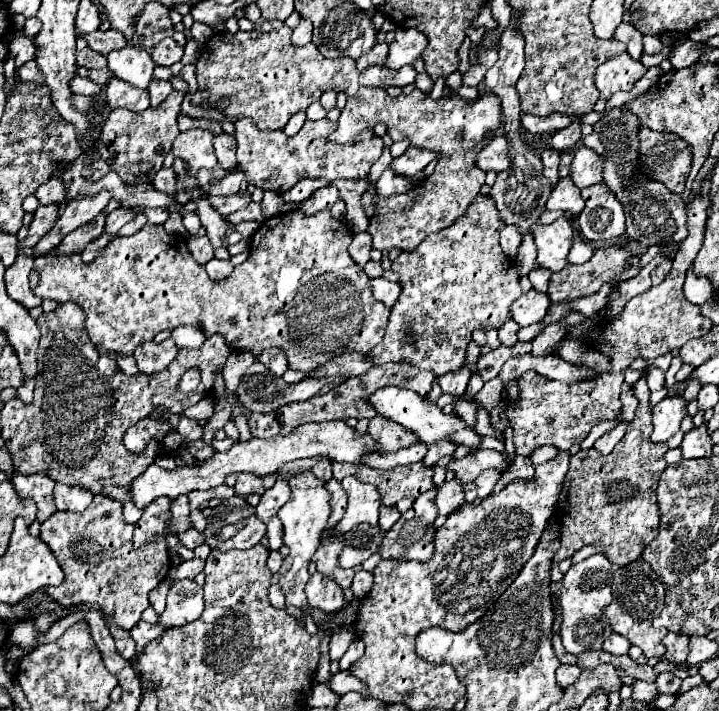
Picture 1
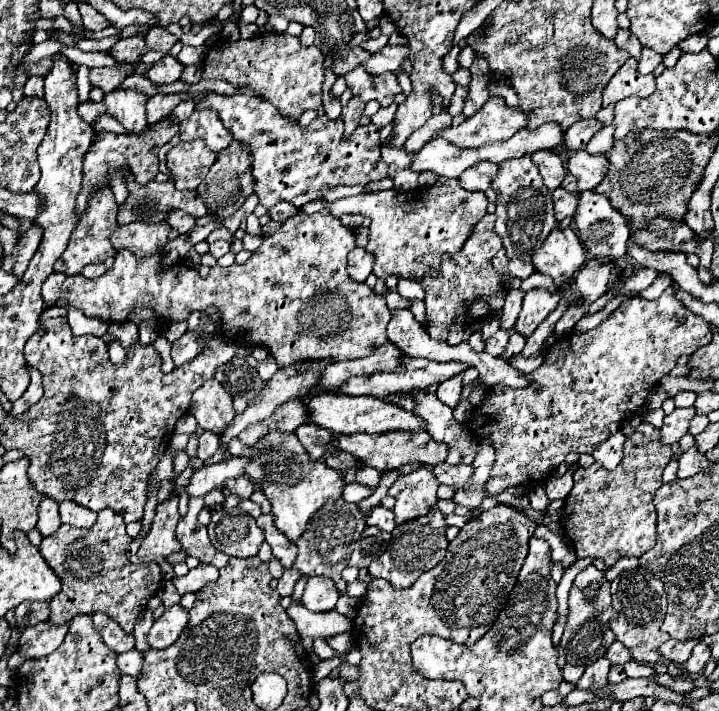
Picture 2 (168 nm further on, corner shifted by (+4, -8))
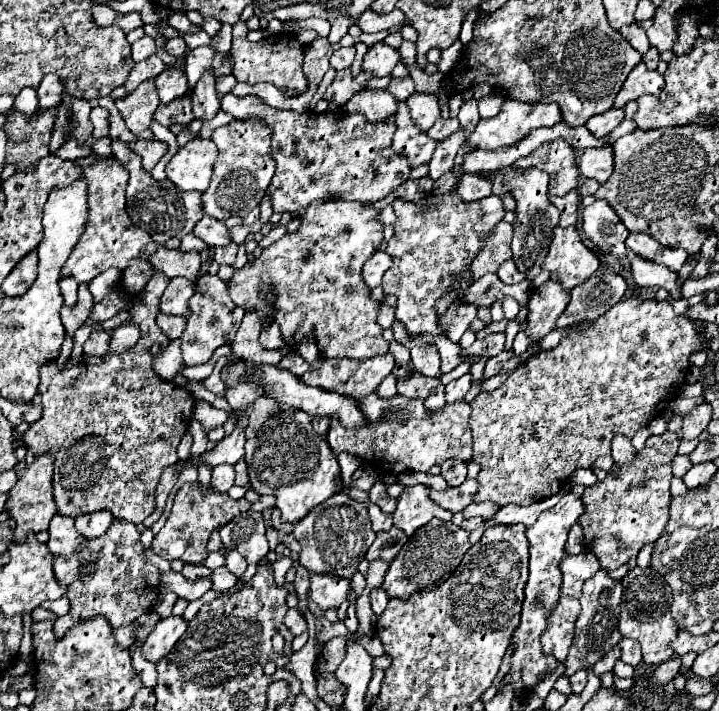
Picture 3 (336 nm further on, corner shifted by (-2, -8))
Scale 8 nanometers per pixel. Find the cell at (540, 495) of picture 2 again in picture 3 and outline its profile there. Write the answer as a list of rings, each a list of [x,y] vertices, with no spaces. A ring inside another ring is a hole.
[[[567,493],[561,497],[561,501],[539,515],[537,523],[527,529],[527,539],[529,539],[529,581],[525,587],[525,601],[523,601],[523,611],[521,611],[521,625],[515,629],[511,643],[515,645],[515,655],[511,659],[511,671],[503,679],[503,685],[511,683],[515,693],[527,693],[533,691],[533,687],[539,683],[539,677],[543,673],[553,673],[557,667],[557,661],[551,657],[545,657],[541,649],[541,635],[547,629],[547,617],[549,609],[557,603],[559,597],[559,585],[561,585],[561,569],[559,561],[565,555],[565,541],[569,535],[569,523],[565,519],[579,519],[585,513],[585,505],[579,495]]]

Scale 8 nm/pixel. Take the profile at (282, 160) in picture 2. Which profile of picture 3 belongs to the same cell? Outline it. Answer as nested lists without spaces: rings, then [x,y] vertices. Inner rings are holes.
[[[227,93],[223,111],[235,119],[267,119],[273,123],[271,155],[277,163],[275,177],[267,189],[275,211],[301,213],[315,199],[341,197],[345,201],[375,203],[391,195],[409,179],[409,163],[391,149],[395,123],[371,123],[361,113],[295,113],[267,107],[259,97],[237,97]]]

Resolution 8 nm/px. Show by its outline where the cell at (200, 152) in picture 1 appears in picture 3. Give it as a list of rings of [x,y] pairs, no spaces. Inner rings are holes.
[[[193,139],[171,159],[167,165],[167,177],[183,191],[207,191],[213,163],[217,159],[217,145],[211,139]]]

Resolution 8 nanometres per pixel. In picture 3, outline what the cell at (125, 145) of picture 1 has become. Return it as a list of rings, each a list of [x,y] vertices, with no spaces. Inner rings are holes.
[[[133,141],[131,149],[143,157],[145,171],[151,171],[157,165],[157,161],[167,153],[167,143],[163,143],[163,141]]]

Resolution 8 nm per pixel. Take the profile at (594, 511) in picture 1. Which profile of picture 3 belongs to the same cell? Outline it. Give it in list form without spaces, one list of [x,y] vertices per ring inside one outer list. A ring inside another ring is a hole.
[[[665,431],[663,435],[649,437],[637,457],[619,469],[619,475],[607,475],[605,481],[587,487],[583,493],[585,513],[579,517],[579,525],[585,535],[585,545],[593,551],[601,563],[601,569],[611,571],[637,557],[639,549],[647,543],[655,543],[667,521],[671,503],[671,463],[677,455],[679,435]]]

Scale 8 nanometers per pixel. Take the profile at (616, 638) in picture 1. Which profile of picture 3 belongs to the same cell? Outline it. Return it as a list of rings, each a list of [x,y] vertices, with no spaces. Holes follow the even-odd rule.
[[[623,639],[623,641],[619,643],[619,647],[621,647],[621,651],[623,651],[623,655],[621,655],[621,661],[623,661],[623,663],[633,665],[633,667],[637,667],[637,665],[641,663],[641,645],[639,645],[637,641],[633,641],[633,639]]]

